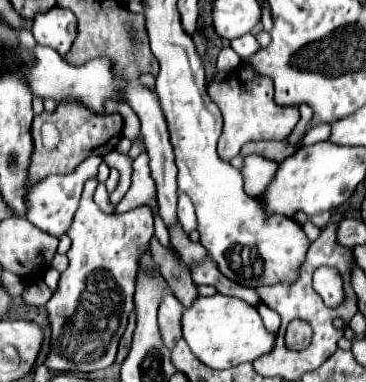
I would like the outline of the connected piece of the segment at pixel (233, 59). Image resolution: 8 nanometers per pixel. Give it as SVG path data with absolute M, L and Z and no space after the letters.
M230 46L228 48L222 48L222 52L218 56L218 68L216 68L216 72L234 70L238 64L240 64L240 56Z

